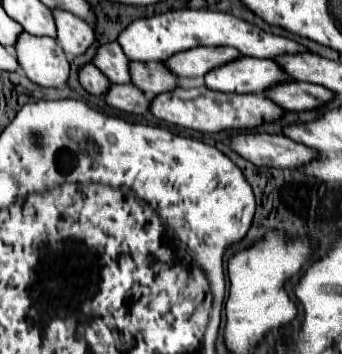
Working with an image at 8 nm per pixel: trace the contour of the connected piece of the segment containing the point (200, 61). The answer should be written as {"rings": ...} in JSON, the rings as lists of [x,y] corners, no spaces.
{"rings":[[[198,46],[182,54],[174,54],[166,64],[180,78],[200,78],[210,70],[238,60],[242,54],[234,48],[206,48]]]}

